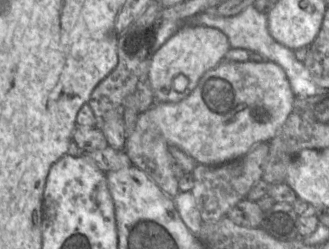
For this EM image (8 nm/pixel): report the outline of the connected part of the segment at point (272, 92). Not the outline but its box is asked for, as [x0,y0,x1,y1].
[148,60,294,165]

